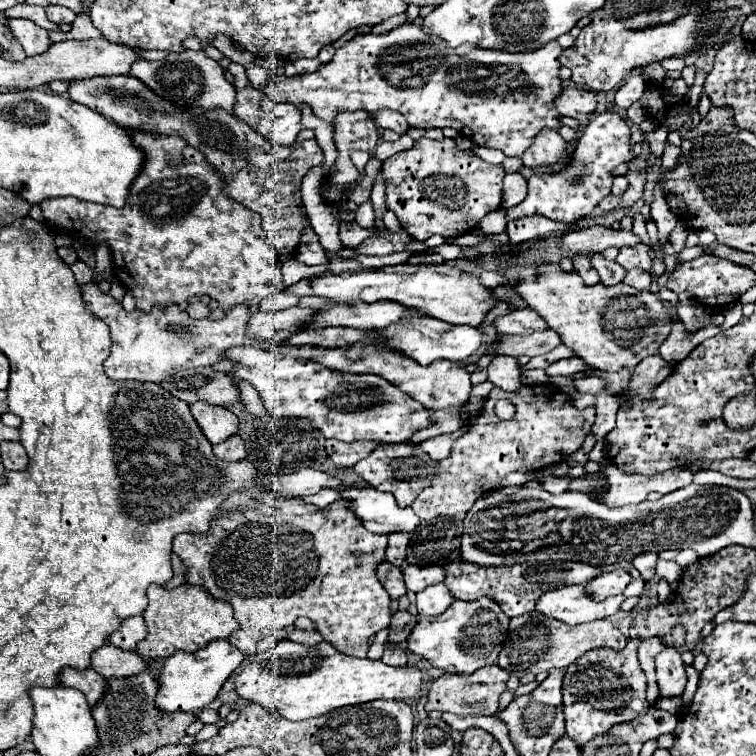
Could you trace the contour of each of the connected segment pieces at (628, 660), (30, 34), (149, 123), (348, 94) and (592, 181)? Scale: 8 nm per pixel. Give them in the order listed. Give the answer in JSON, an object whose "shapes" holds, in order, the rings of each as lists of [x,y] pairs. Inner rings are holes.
{"shapes":[[[[629,638],[623,650],[597,648],[585,652],[563,678],[563,714],[567,736],[581,748],[595,736],[607,734],[611,726],[629,722],[649,710],[645,700],[647,678],[637,660],[641,638]]],[[[9,20],[9,28],[13,32],[13,36],[21,42],[23,50],[27,56],[37,56],[41,52],[45,52],[51,46],[51,40],[47,36],[47,30],[39,28],[35,22],[31,20]]],[[[97,76],[87,80],[71,80],[69,82],[69,98],[79,104],[89,106],[91,110],[103,114],[105,118],[117,122],[129,130],[143,130],[163,136],[179,136],[189,146],[201,150],[205,160],[223,176],[225,194],[255,210],[255,212],[283,212],[285,230],[283,236],[273,238],[275,250],[283,254],[293,254],[301,232],[307,228],[307,218],[297,206],[295,194],[301,190],[303,176],[323,162],[323,150],[311,140],[303,140],[299,144],[275,148],[271,142],[265,142],[259,134],[255,134],[245,122],[237,120],[233,112],[227,110],[199,110],[187,112],[177,108],[173,102],[161,98],[139,78],[133,76]]],[[[403,24],[397,30],[417,30],[417,38],[421,38],[425,46],[421,46],[421,50],[417,50],[417,46],[413,46],[413,50],[409,50],[409,46],[389,46],[389,34],[355,36],[335,52],[329,64],[321,64],[313,74],[295,78],[273,74],[265,94],[275,102],[307,102],[315,116],[325,122],[331,122],[341,110],[375,112],[379,108],[391,108],[401,112],[409,126],[415,128],[451,126],[465,130],[475,126],[475,136],[479,136],[479,140],[485,136],[485,144],[503,150],[505,156],[521,156],[541,128],[561,126],[557,122],[559,112],[553,106],[561,90],[561,64],[557,58],[563,48],[557,40],[533,52],[507,54],[495,50],[497,56],[489,64],[477,60],[475,54],[481,48],[465,46],[463,62],[443,62],[447,58],[447,46],[427,44],[429,38],[421,26]]],[[[613,110],[597,114],[583,130],[577,142],[577,148],[571,156],[571,162],[555,174],[533,174],[529,184],[527,198],[517,206],[507,210],[507,220],[515,220],[529,214],[541,214],[545,218],[573,224],[581,218],[593,214],[597,204],[611,194],[613,184],[613,170],[621,164],[631,160],[631,130],[627,122]]]]}

